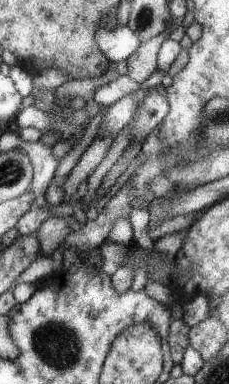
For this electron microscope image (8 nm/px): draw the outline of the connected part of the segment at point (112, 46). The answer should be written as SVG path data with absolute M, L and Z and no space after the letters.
M102 25L102 31L98 31L97 35L97 45L116 65L121 60L127 61L142 43L140 37L127 26L108 30Z

